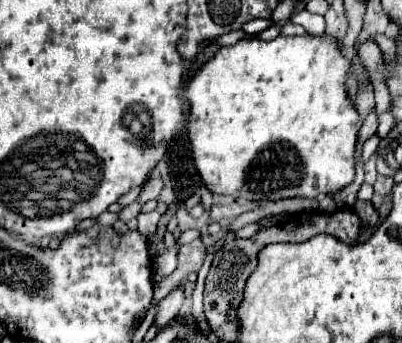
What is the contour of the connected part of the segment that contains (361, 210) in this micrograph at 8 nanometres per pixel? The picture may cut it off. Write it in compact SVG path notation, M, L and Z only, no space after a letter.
M356 201L354 211L358 213L358 217L362 219L362 223L364 223L366 227L374 227L374 225L376 225L376 221L378 221L378 211L374 209L374 205L372 205L372 203Z

